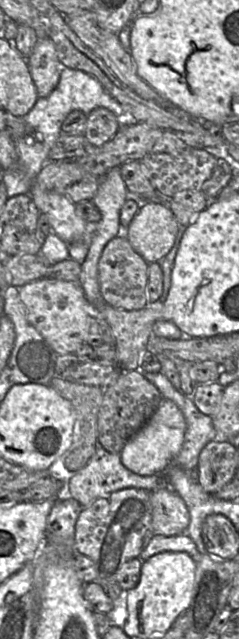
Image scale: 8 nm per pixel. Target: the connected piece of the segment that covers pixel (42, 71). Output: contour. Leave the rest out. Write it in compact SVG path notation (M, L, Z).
M38 39L26 60L38 97L47 97L58 85L62 69L53 41Z

